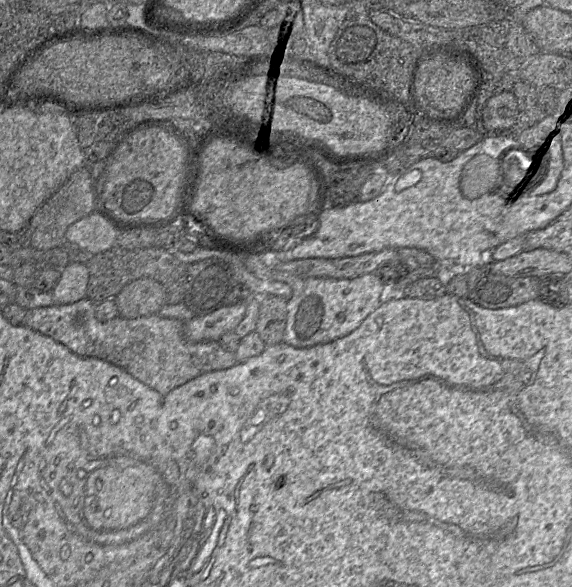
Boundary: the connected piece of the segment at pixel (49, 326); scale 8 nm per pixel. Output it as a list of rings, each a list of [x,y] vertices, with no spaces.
[[[85,297],[72,304],[34,308],[27,310],[23,325],[62,343],[77,356],[99,358],[124,369],[162,395],[199,375],[237,364],[235,354],[223,349],[218,341],[188,341],[180,320],[153,314],[135,319],[117,316],[101,322],[95,315],[96,305]]]

